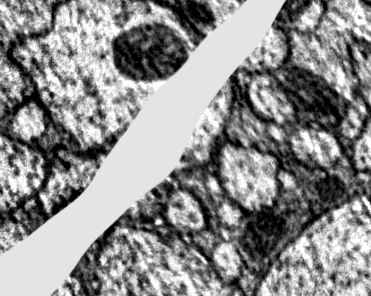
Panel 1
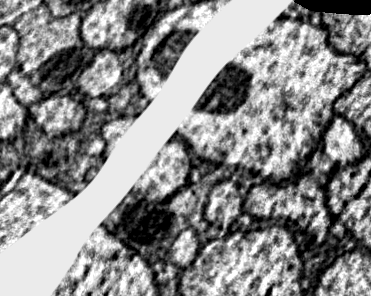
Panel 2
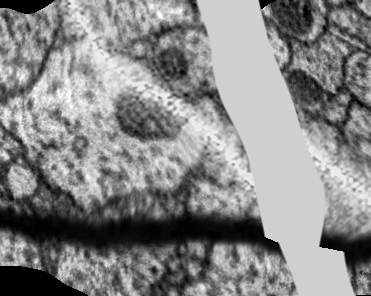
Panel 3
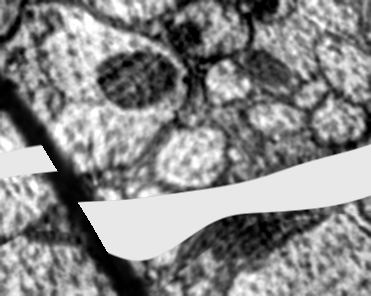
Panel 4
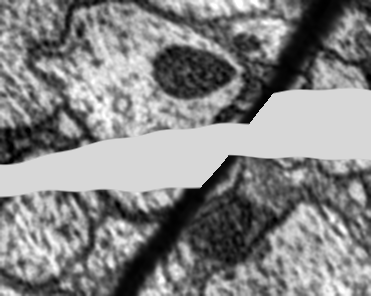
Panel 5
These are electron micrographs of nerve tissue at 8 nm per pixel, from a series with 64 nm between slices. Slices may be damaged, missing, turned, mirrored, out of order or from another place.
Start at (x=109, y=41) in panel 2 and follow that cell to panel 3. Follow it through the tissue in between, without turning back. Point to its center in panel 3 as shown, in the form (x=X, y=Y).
(x=198, y=65)

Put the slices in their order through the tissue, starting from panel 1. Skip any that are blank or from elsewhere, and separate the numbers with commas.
1, 2, 3, 4, 5

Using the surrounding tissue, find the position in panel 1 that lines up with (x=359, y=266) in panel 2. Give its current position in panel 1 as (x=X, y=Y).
(x=3, y=236)

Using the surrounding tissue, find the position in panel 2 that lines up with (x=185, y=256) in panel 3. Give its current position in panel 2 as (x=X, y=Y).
(x=172, y=286)

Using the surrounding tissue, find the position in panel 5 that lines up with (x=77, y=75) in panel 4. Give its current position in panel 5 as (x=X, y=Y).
(x=136, y=75)

